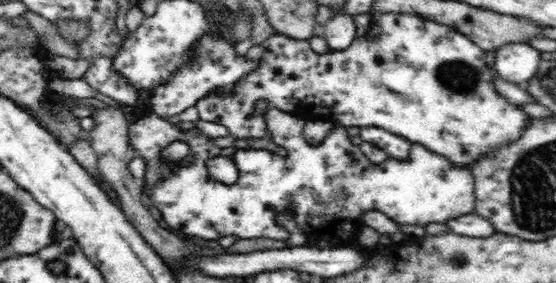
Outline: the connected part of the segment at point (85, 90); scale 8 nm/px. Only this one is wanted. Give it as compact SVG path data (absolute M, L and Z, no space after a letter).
M51 76L47 78L46 88L51 92L55 92L58 96L71 96L77 98L96 98L100 101L104 101L108 106L114 108L123 108L125 105L120 104L116 100L105 96L105 94L99 92L97 89L91 87L84 77L79 78L60 78L57 76Z

